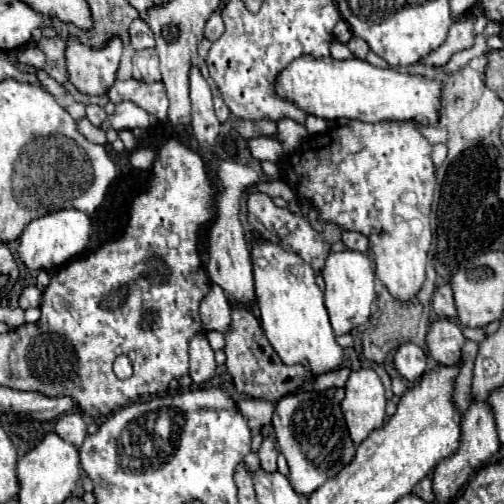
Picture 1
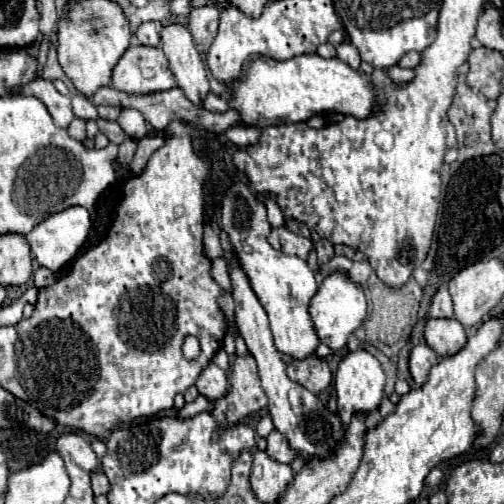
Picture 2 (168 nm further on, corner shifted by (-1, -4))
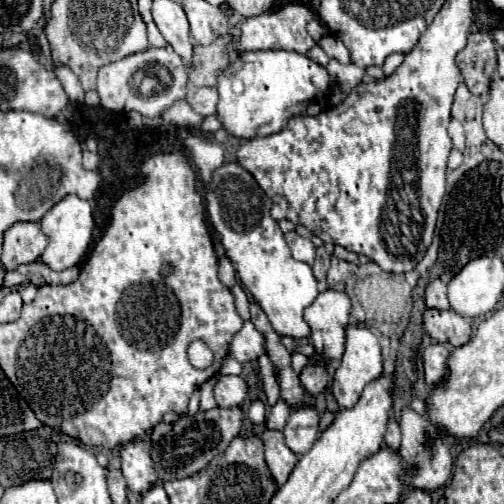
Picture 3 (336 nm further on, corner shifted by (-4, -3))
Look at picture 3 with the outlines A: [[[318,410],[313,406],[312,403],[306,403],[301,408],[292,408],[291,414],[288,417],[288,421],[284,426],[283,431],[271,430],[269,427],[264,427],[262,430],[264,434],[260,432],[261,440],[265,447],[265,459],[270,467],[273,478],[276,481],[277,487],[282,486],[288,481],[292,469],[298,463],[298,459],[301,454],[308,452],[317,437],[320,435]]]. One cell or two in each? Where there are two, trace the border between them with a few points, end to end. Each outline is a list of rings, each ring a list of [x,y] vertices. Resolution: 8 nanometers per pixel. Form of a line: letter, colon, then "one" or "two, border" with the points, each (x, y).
A: two, border (283, 431), (284, 441), (299, 455)

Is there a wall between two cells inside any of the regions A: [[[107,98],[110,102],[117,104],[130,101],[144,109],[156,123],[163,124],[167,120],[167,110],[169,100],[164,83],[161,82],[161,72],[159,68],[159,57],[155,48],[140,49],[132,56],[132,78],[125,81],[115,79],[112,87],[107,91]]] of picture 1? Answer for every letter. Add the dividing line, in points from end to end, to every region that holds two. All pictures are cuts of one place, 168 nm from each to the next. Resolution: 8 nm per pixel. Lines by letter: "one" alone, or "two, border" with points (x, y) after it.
A: two, border (132, 78), (146, 82), (160, 81)

